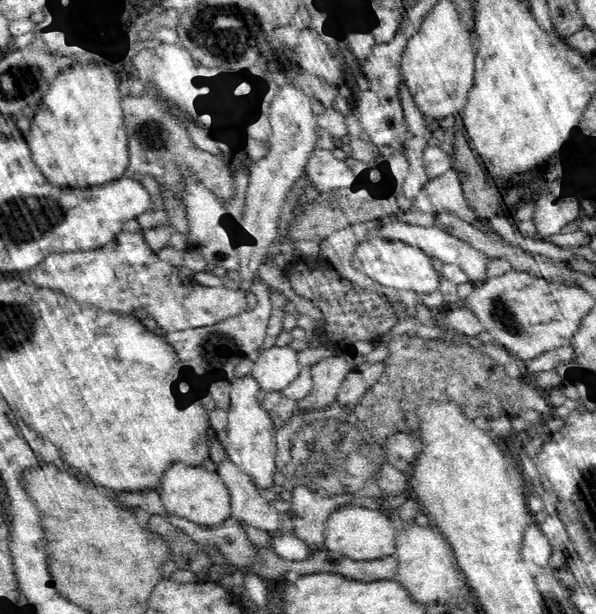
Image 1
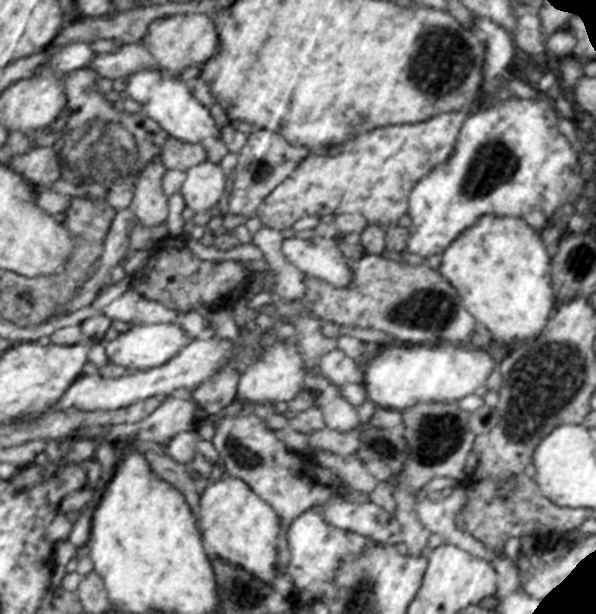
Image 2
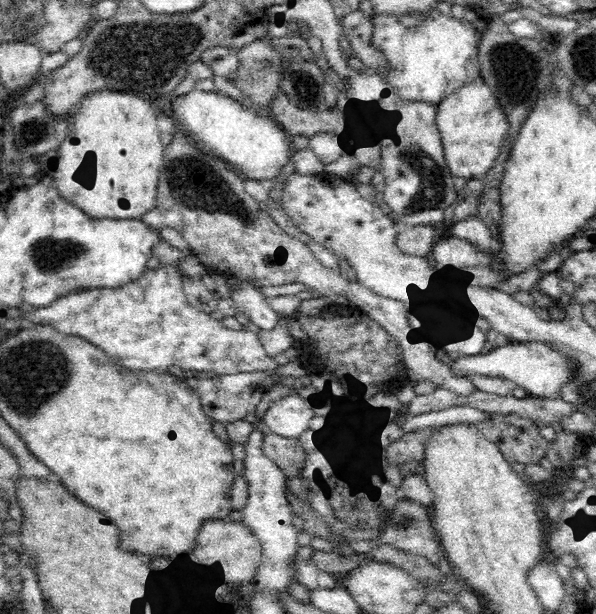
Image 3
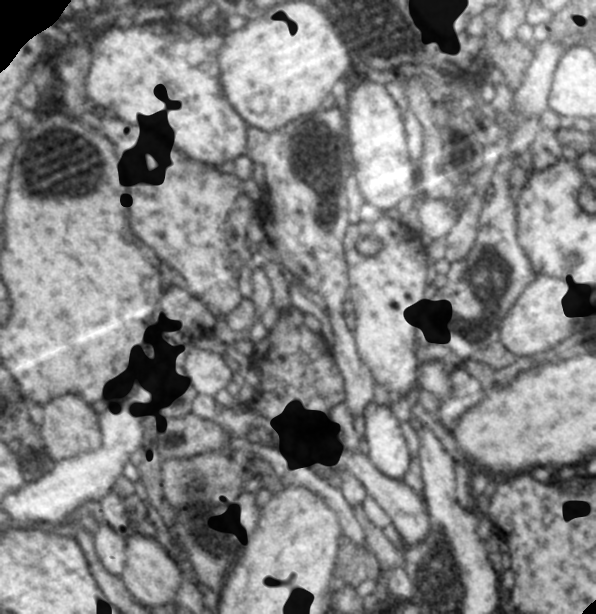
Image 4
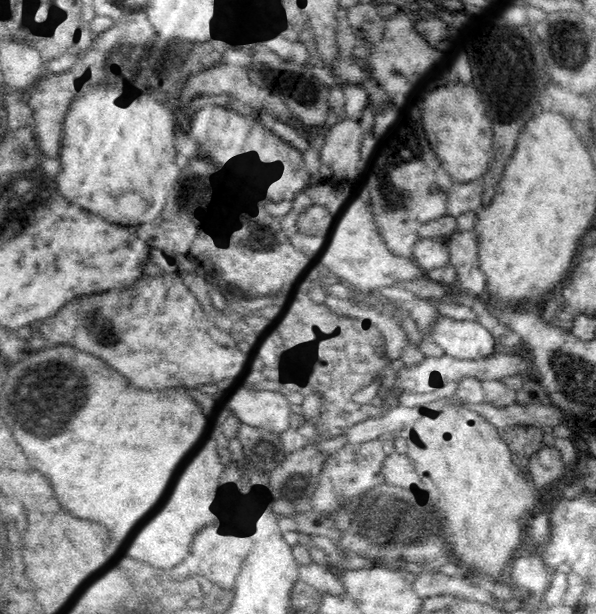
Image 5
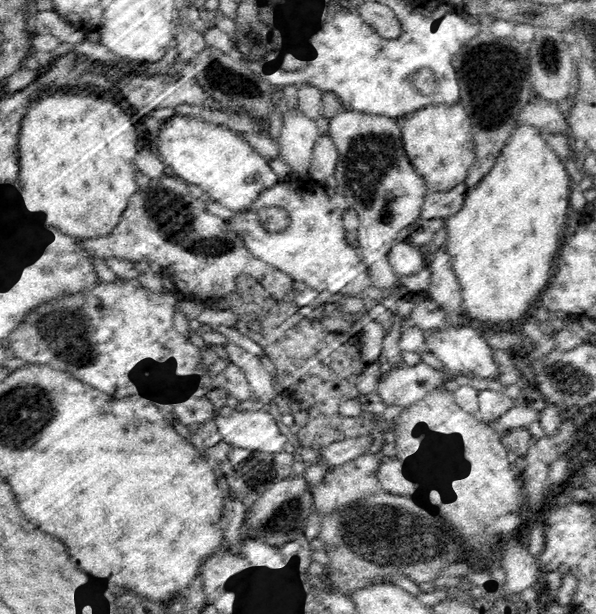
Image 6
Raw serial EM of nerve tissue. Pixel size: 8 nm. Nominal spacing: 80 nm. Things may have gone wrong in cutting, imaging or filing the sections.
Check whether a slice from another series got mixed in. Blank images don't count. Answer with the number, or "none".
none

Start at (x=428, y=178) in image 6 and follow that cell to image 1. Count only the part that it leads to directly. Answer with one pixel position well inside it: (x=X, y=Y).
(x=438, y=66)

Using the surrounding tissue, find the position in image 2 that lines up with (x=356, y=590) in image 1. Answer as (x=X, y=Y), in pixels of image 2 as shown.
(x=6, y=58)

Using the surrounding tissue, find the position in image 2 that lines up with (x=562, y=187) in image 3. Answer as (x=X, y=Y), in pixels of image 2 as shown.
(x=129, y=528)

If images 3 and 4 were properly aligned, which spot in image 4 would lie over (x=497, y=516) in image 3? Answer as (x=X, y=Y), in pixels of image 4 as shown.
(x=282, y=595)

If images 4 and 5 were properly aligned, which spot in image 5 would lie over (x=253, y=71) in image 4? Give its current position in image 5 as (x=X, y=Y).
(x=103, y=184)

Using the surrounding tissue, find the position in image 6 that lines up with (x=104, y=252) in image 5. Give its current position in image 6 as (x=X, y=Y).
(x=68, y=265)

